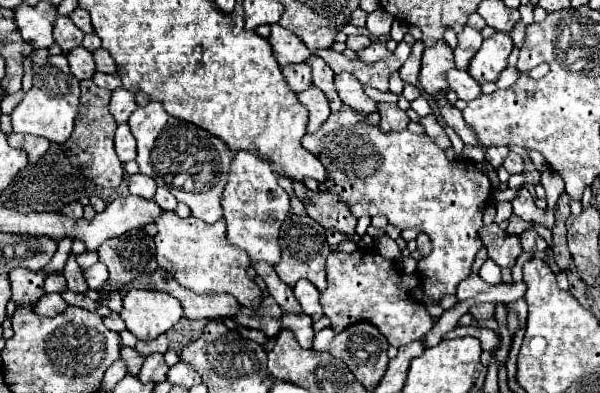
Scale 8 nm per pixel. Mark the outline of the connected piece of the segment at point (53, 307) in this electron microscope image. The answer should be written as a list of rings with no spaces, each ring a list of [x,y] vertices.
[[[51,293],[51,295],[43,295],[39,299],[39,303],[35,305],[35,313],[37,315],[43,315],[43,317],[55,317],[59,315],[63,309],[67,307],[67,303],[61,299],[59,293]]]

